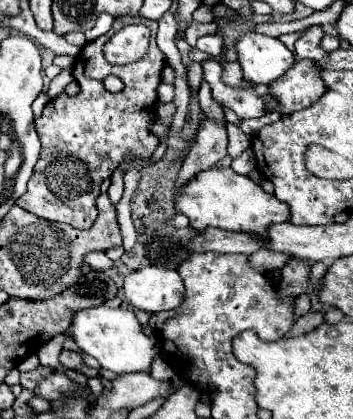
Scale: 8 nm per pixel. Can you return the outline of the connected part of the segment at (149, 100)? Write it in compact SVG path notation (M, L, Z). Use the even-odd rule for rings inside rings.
M116 17L106 35L86 43L76 57L72 71L80 85L80 93L74 97L58 95L56 99L50 99L36 119L42 151L28 183L28 191L16 201L22 209L48 221L68 223L76 229L92 227L98 215L96 199L102 181L122 165L128 153L134 153L136 159L148 159L158 147L158 139L150 133L150 119L156 111L156 87L166 63L164 53L156 45L158 23L144 19L144 25L150 29L150 47L144 59L126 65L110 65L102 53L102 45L106 45L118 29L136 23L138 19L140 17ZM108 75L116 75L124 83L124 91L106 91L102 81Z

